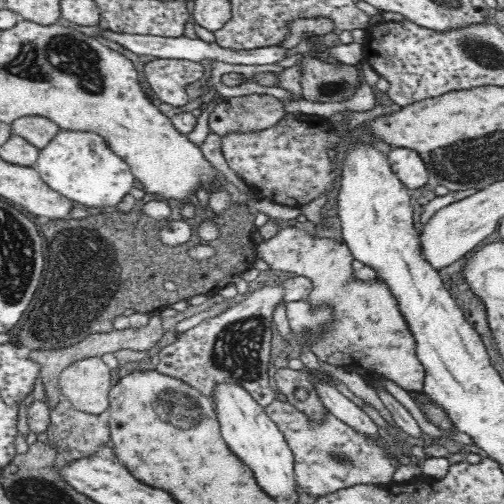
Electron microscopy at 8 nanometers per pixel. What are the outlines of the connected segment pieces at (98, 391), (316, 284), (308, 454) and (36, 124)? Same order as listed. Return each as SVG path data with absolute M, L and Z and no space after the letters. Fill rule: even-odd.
M101 357L82 358L63 368L59 387L76 410L99 415L109 407L110 378L110 368Z
M287 225L280 228L274 237L260 243L256 250L258 258L262 259L270 269L294 272L298 276L309 278L312 281L312 292L307 300L312 306L323 304L333 308L335 319L329 331L323 339L311 346L311 351L317 358L320 358L322 362L330 362L338 368L341 366L348 372L355 372L362 376L386 376L386 378L394 380L398 386L402 386L407 392L423 390L426 369L418 360L416 341L407 325L406 317L399 311L398 300L391 293L390 287L380 279L377 281L354 279L354 275L352 275L354 256L342 238L311 236L300 228Z
M274 399L265 407L265 411L282 431L293 453L296 481L304 493L322 497L358 484L387 485L392 482L398 458L392 458L394 454L386 452L386 443L368 441L364 435L358 434L358 431L332 413L328 413L321 423L310 423L306 414L298 411L288 401ZM333 455L344 455L350 462L341 464L333 459Z
M24 117L18 118L11 123L12 134L18 134L31 142L36 148L44 148L54 136L56 136L59 126L45 117Z

